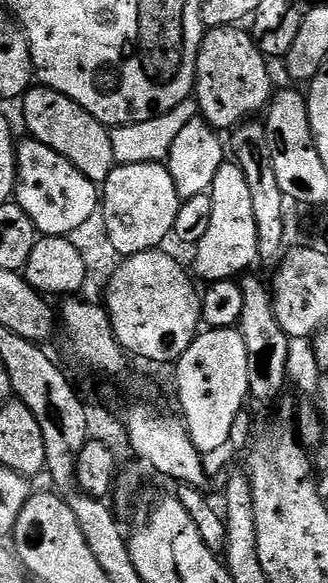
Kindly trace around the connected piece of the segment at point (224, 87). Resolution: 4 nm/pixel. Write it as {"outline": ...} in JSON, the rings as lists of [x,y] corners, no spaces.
{"outline":[[[237,25],[216,26],[203,33],[196,60],[193,97],[209,126],[219,132],[230,132],[265,111],[276,90],[266,65],[268,59],[254,43],[253,33],[246,31],[245,34]]]}

